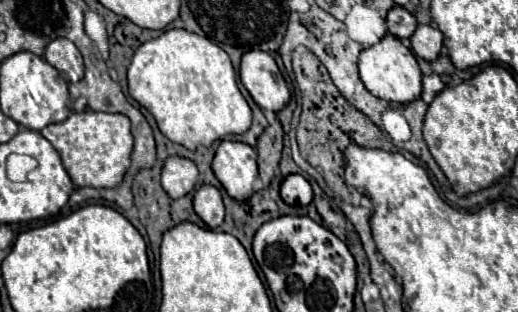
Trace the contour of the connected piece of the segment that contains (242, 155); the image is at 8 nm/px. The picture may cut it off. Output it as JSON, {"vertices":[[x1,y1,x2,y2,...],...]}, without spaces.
{"vertices":[[222,140,212,170,228,196,236,202,246,202,254,194,254,180,258,176,256,152,252,146,232,140]]}

